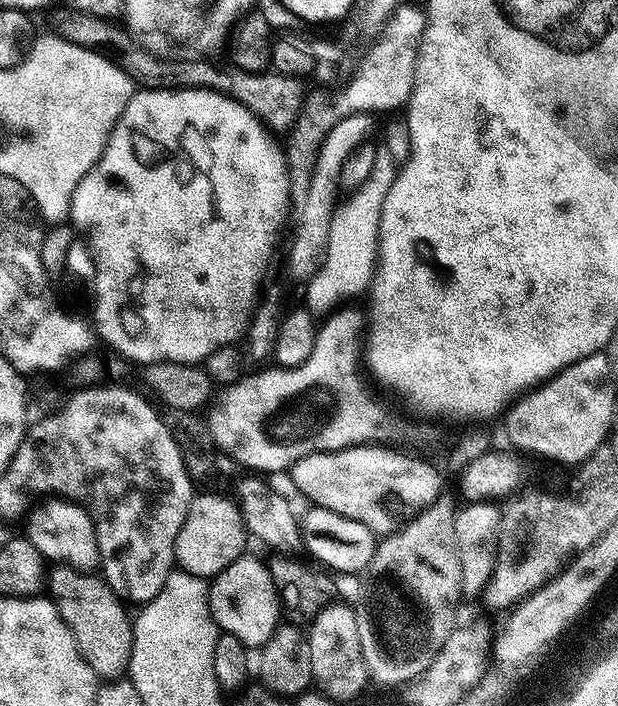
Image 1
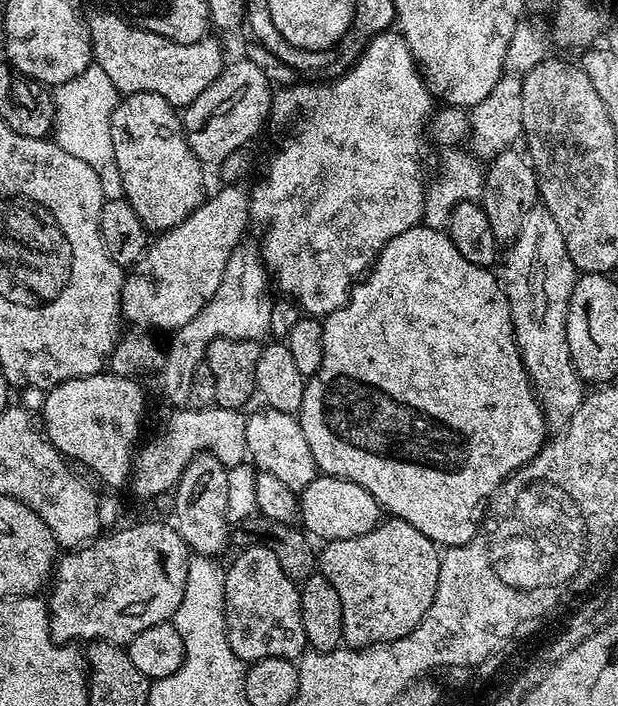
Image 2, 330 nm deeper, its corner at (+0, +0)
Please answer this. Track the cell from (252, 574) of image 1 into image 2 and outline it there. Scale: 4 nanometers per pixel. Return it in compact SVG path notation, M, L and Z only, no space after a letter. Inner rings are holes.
M257 542L248 548L225 571L225 632L230 650L243 662L266 658L299 661L308 639L302 626L300 589L278 566L274 550Z

